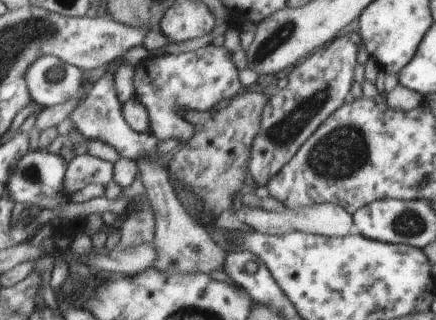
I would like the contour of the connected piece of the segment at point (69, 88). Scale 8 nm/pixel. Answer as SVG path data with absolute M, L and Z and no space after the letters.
M41 56L29 68L28 85L33 100L43 106L67 104L81 96L83 71L62 58Z

